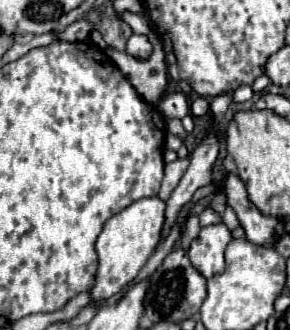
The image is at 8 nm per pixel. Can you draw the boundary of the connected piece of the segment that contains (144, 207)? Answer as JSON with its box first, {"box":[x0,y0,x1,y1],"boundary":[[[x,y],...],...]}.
{"box":[91,198,165,304],"boundary":[[[141,198],[105,222],[103,232],[99,234],[95,244],[99,266],[91,288],[91,304],[99,304],[121,292],[139,274],[161,240],[163,222],[165,202],[161,198]]]}

